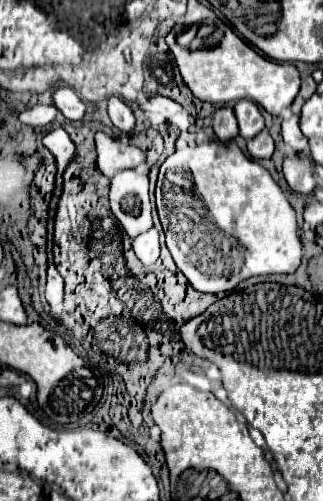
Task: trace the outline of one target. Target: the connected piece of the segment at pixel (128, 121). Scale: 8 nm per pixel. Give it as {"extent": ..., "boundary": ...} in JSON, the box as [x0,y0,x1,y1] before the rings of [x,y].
{"extent":[109,97,135,133],"boundary":[[[119,97],[109,99],[109,117],[111,117],[113,125],[123,133],[131,133],[135,127],[135,115],[133,115],[131,107]]]}

